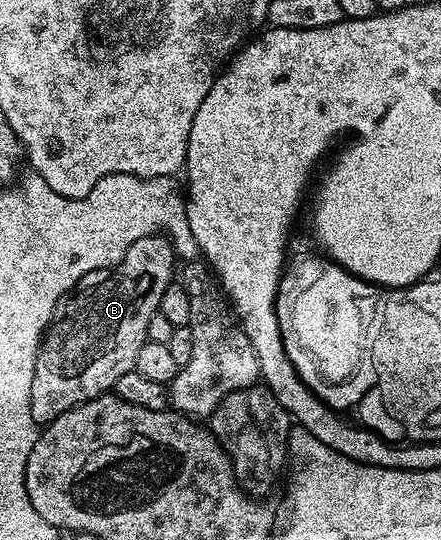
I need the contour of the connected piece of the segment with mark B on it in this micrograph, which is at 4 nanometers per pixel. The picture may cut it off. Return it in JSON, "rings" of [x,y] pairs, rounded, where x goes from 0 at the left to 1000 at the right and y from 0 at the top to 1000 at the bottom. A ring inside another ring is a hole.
{"rings":[[[358,431],[331,437],[322,444],[304,444],[304,452],[295,452],[286,474],[268,491],[256,493],[252,500],[215,500],[195,511],[186,511],[179,530],[163,543],[150,544],[136,554],[134,563],[127,565],[127,574],[118,580],[118,594],[109,598],[109,607],[102,611],[98,626],[91,628],[91,643],[82,654],[82,672],[77,674],[77,711],[68,711],[68,763],[86,785],[120,781],[132,770],[141,770],[141,763],[181,752],[190,744],[204,743],[206,737],[222,737],[229,730],[247,728],[261,717],[268,696],[286,696],[286,689],[308,681],[313,652],[322,646],[322,637],[336,631],[331,606],[340,602],[340,585],[356,581],[363,572],[367,541],[376,541],[376,533],[392,528],[395,522],[390,491],[404,485],[404,472],[392,450],[383,443],[379,448],[372,441],[379,439],[370,431]]]}

